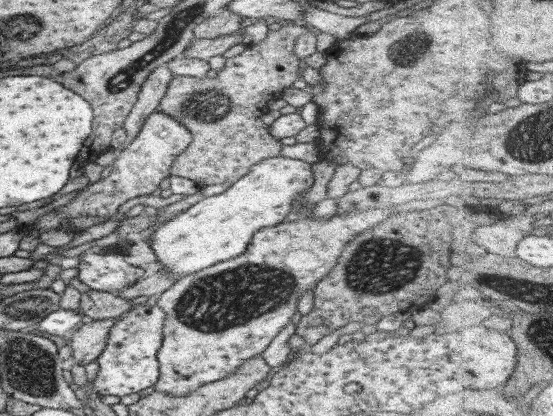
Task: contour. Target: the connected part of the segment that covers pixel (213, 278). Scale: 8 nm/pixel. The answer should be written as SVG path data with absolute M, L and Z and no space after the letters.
M371 210L335 214L331 218L297 220L295 217L273 227L263 228L252 237L251 243L241 256L213 264L201 272L189 274L179 279L161 294L157 295L157 305L165 313L162 327L161 347L156 354L158 377L152 384L154 391L168 395L183 396L194 391L201 384L224 379L233 374L244 360L259 355L271 340L290 321L295 312L295 301L309 286L329 274L341 255L343 246L355 238L359 232L371 230L389 216L389 210Z

